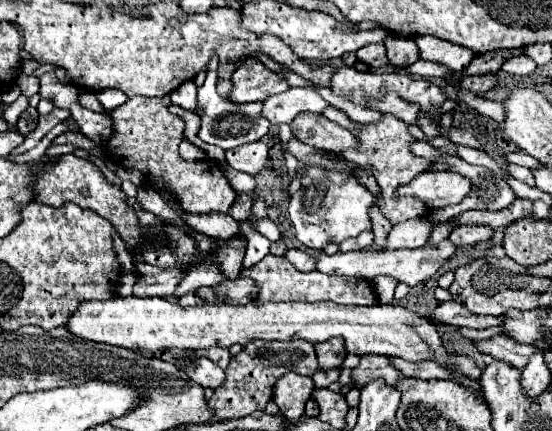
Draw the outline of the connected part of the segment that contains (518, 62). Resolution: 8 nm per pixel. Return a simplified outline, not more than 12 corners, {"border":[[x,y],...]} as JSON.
{"border":[[522,54],[506,60],[502,70],[528,76],[536,62]]}

